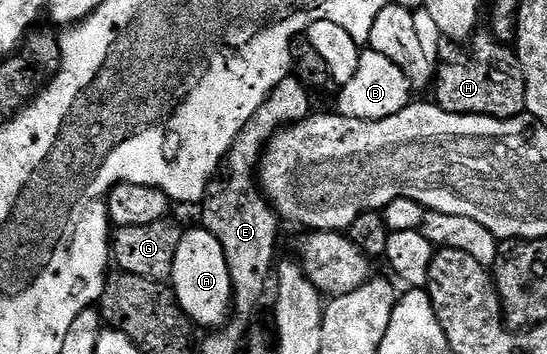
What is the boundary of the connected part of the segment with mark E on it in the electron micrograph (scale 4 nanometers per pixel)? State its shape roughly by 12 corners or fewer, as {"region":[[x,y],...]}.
{"region":[[288,74],[239,131],[201,201],[234,315],[254,314],[281,220],[257,183],[280,128],[312,115]]}

